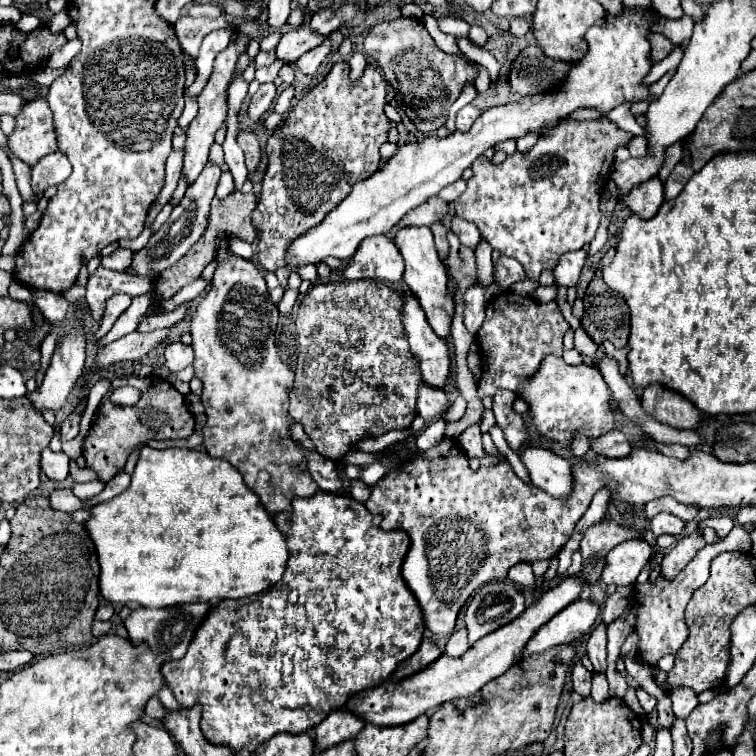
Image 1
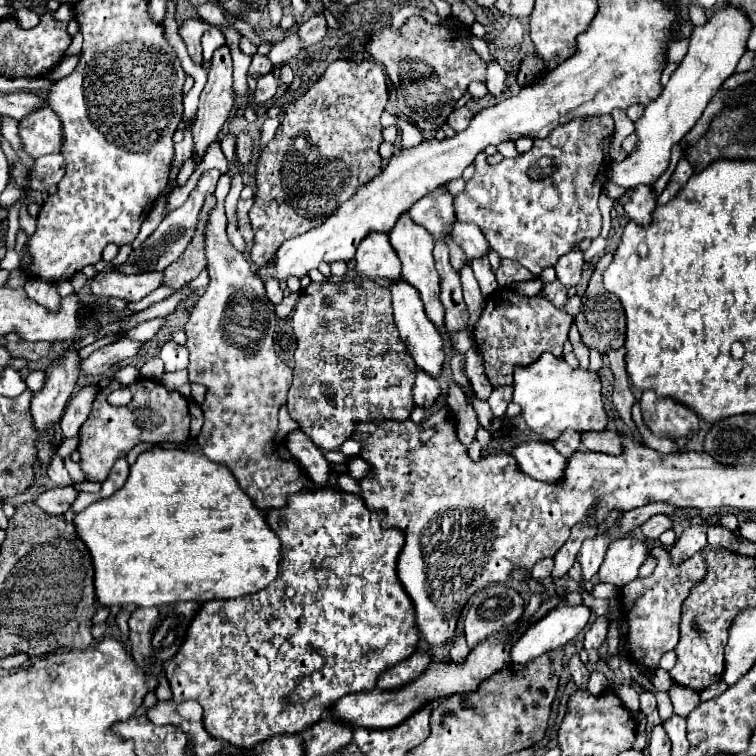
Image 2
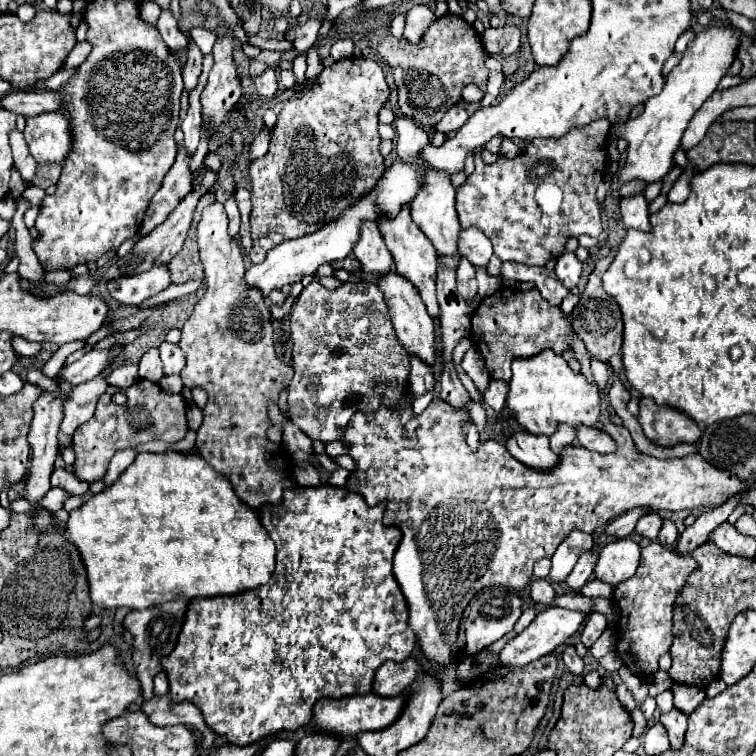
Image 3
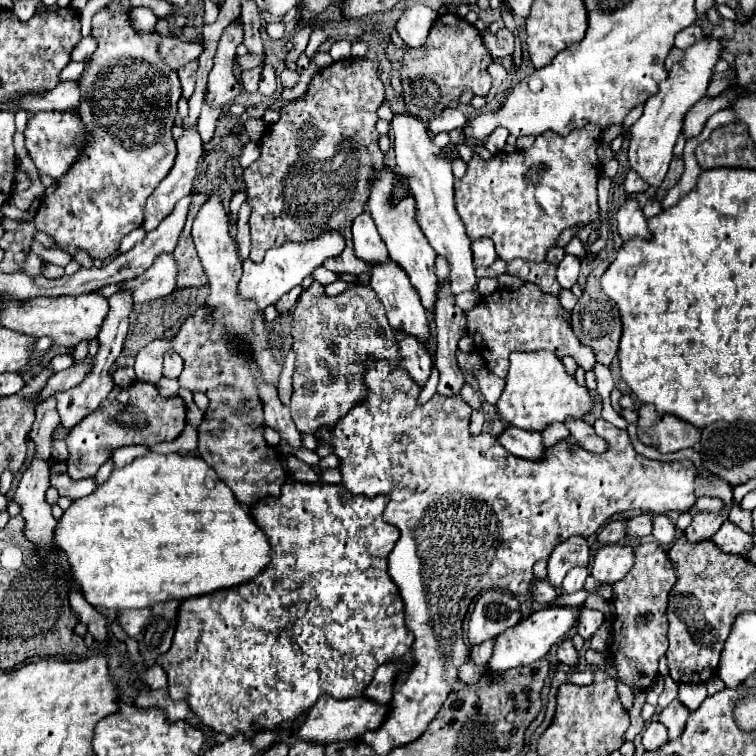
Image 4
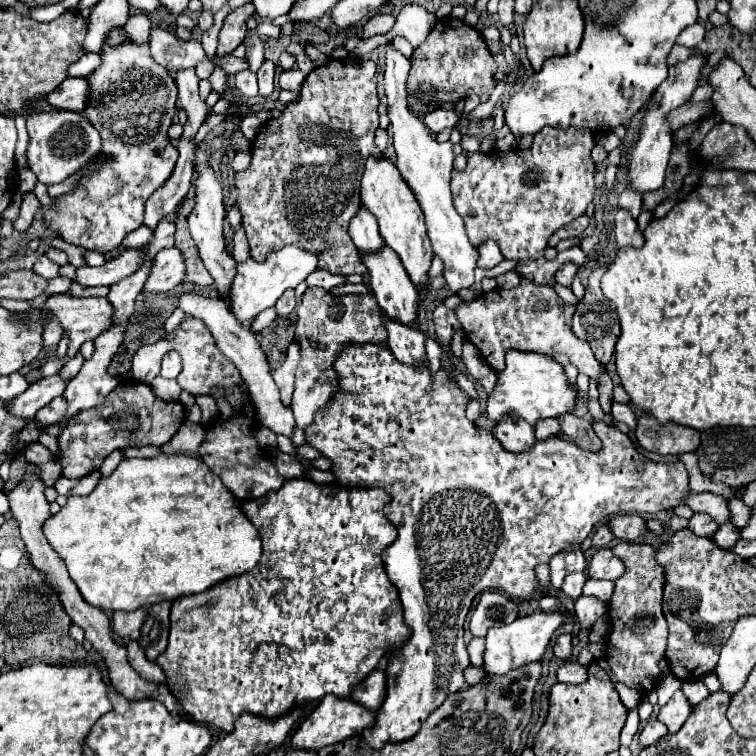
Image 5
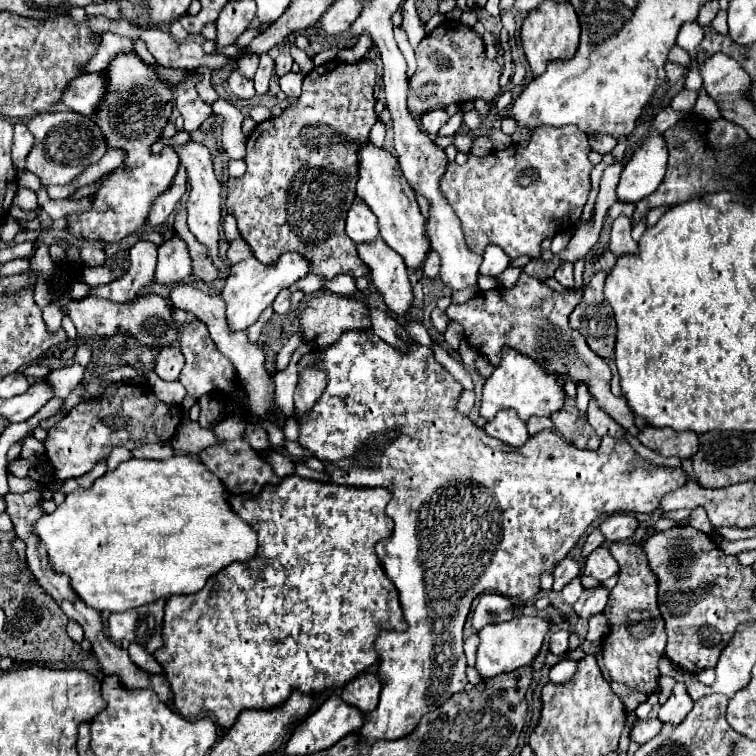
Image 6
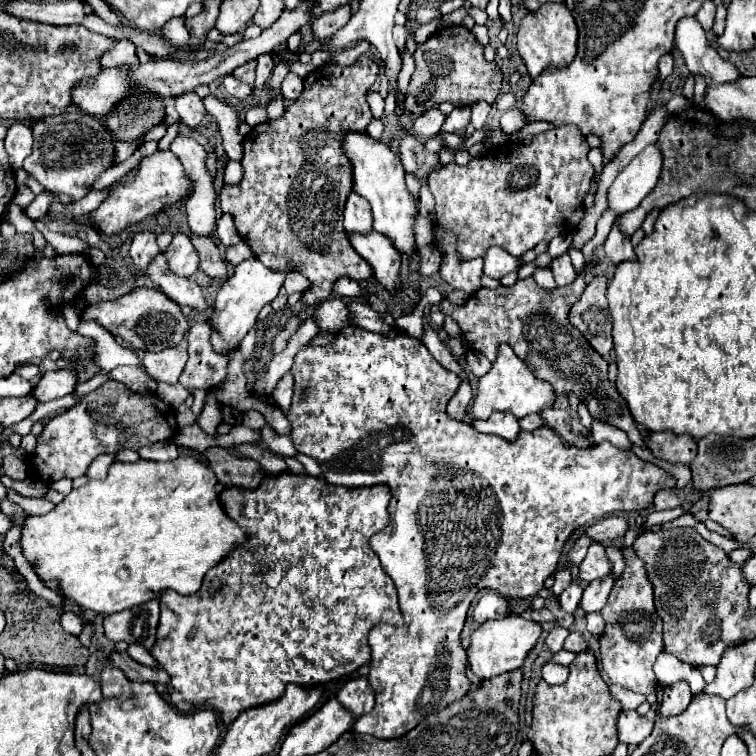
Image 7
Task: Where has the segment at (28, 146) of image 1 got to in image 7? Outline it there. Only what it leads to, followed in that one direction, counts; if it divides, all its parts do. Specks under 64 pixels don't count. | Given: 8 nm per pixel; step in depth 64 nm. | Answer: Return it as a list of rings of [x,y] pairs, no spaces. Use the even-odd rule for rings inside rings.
[[[66,112],[50,116],[32,124],[34,148],[24,160],[24,170],[36,178],[48,192],[66,194],[72,202],[84,198],[98,176],[114,166],[114,140],[112,134],[94,118],[80,112]]]

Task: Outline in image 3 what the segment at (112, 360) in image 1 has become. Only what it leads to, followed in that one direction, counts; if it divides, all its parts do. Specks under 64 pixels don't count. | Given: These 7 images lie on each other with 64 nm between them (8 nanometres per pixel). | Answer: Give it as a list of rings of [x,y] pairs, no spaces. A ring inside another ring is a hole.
[[[90,350],[78,362],[74,362],[70,366],[64,366],[54,380],[58,384],[64,380],[64,382],[68,382],[72,386],[78,386],[78,384],[98,376],[106,368],[106,364],[108,364],[108,352],[106,350],[100,350],[100,352]]]

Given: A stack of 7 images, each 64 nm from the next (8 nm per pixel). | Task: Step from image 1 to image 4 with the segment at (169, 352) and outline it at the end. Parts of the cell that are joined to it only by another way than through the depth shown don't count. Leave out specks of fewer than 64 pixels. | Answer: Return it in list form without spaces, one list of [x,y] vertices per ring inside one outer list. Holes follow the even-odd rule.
[[[168,352],[164,356],[164,376],[178,378],[180,372],[182,372],[182,358],[176,352]]]

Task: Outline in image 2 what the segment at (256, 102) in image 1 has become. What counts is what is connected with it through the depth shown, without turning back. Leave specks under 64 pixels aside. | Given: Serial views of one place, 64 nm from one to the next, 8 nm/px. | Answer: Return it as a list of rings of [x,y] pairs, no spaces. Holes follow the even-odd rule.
[[[268,72],[268,74],[258,76],[256,78],[256,92],[254,92],[256,102],[260,102],[260,104],[268,102],[276,94],[276,88],[278,88],[278,82],[274,78],[274,72]]]

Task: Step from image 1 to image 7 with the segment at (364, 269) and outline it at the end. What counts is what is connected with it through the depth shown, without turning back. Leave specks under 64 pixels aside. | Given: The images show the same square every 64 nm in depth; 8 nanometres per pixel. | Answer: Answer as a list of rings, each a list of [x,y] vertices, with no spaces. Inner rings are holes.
[[[350,192],[346,206],[344,206],[344,228],[348,232],[368,234],[372,230],[372,212],[368,200],[364,200],[360,194]]]

